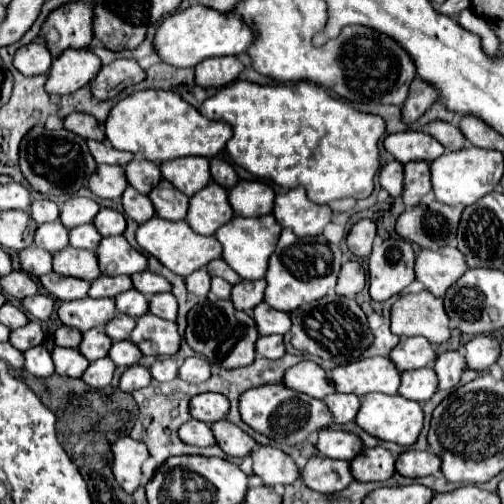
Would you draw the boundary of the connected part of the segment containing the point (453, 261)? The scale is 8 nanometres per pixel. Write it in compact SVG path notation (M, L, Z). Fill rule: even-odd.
M439 247L435 251L423 249L415 261L417 281L425 285L435 297L443 297L445 291L467 271L467 261L457 247Z

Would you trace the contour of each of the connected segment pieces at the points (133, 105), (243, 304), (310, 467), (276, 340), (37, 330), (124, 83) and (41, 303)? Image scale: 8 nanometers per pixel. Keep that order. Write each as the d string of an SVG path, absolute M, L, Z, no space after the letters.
M145 89L121 99L105 121L107 141L121 151L131 151L149 161L169 161L187 155L217 157L231 139L233 129L223 121L205 119L193 105L181 99L175 91Z
M257 279L257 281L239 281L233 291L231 291L231 301L237 309L243 311L251 311L255 305L259 305L263 301L263 291L265 291L267 283L265 279Z
M321 455L311 457L303 467L301 475L305 485L319 493L335 493L341 491L343 487L349 487L355 481L347 461L327 459Z
M261 335L255 343L255 349L261 357L267 357L267 359L279 359L285 355L283 337L279 335Z
M29 321L25 327L11 331L9 343L13 347L17 347L19 351L27 351L27 349L31 349L35 345L41 345L43 339L45 339L45 333L43 333L41 325L37 321Z
M117 59L97 73L91 81L91 93L97 99L113 99L125 87L135 85L145 79L145 71L139 67L135 59Z
M49 295L27 297L27 299L23 299L21 303L23 303L23 309L25 309L29 315L33 313L33 317L39 319L39 321L49 319L51 313L53 313L53 299L51 299Z

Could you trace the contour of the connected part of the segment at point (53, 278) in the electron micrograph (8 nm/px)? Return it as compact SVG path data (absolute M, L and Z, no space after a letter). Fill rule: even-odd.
M47 273L39 277L41 285L49 291L51 297L61 299L61 301L73 301L73 299L83 299L91 287L91 283L75 277L63 277L59 273Z

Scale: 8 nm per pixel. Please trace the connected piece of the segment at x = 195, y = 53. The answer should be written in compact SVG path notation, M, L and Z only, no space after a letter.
M191 5L185 11L177 11L169 15L155 35L155 51L157 55L175 67L195 67L199 61L219 55L239 55L247 53L251 45L251 27L243 23L235 13L211 11L203 5Z

